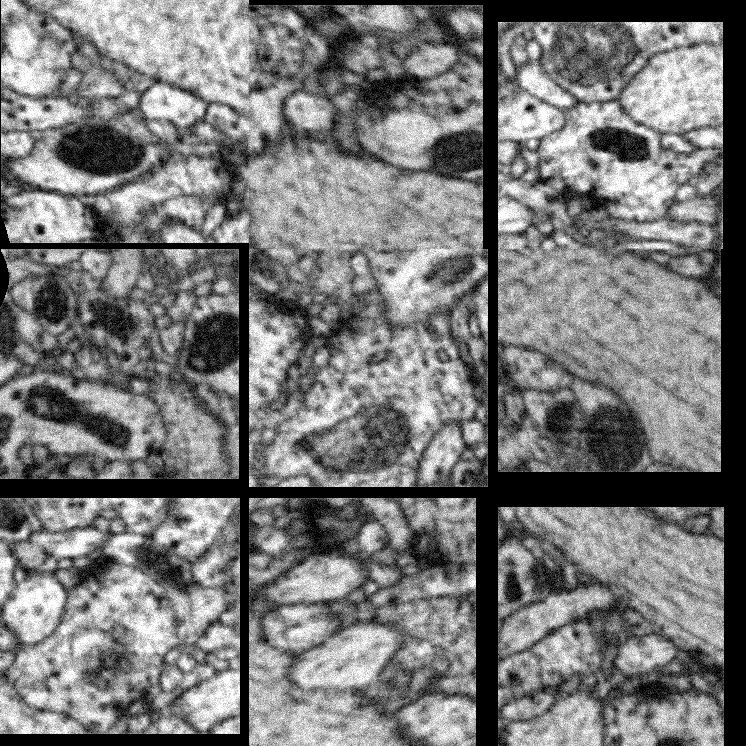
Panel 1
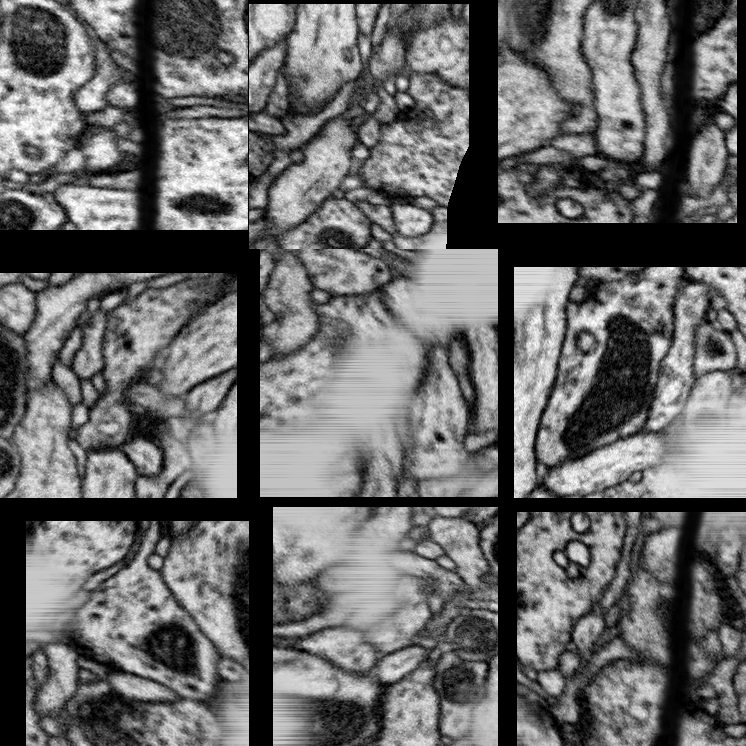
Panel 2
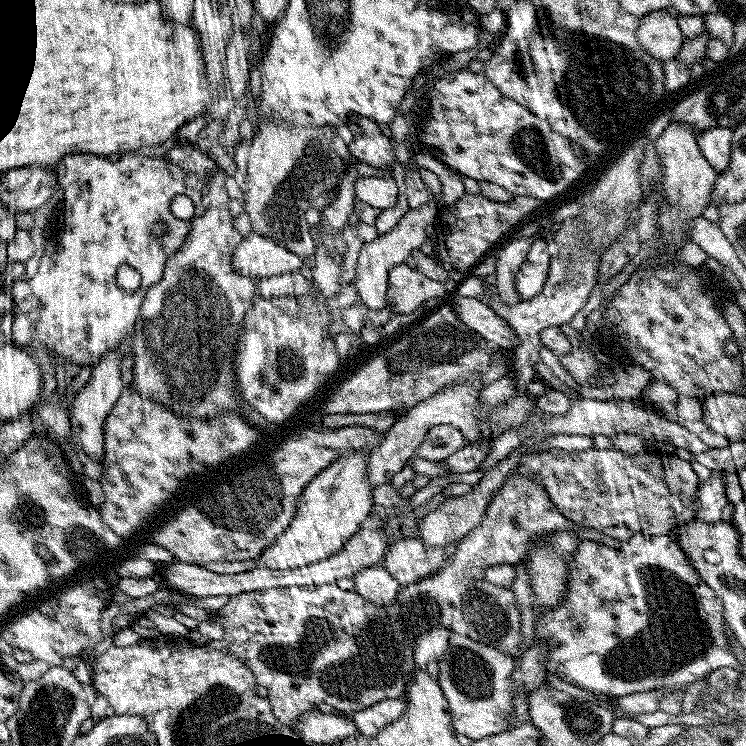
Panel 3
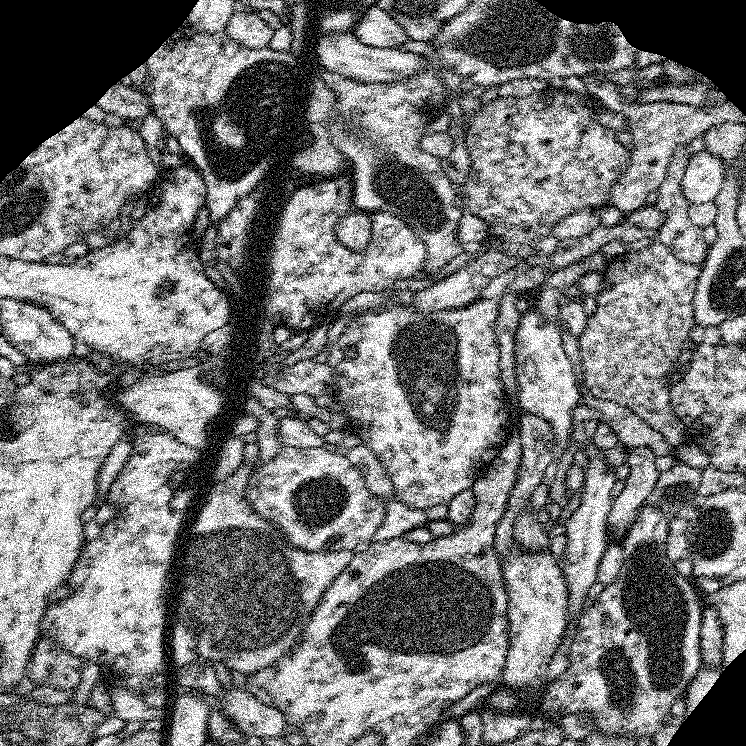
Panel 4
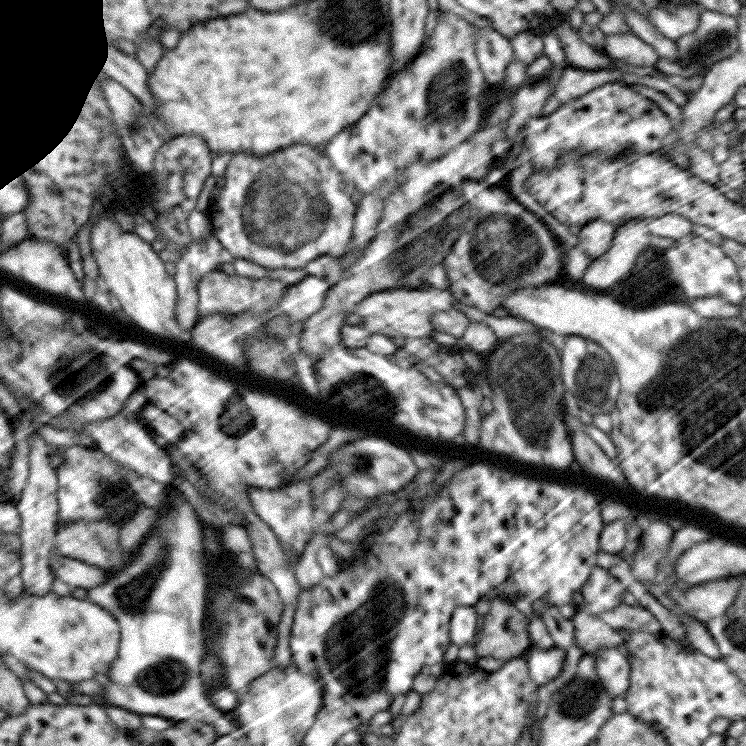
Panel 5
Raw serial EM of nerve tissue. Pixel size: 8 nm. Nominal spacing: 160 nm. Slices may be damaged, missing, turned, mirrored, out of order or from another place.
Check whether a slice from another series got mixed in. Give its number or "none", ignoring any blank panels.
1

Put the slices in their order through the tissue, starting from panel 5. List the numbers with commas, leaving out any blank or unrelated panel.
5, 4, 3, 2

